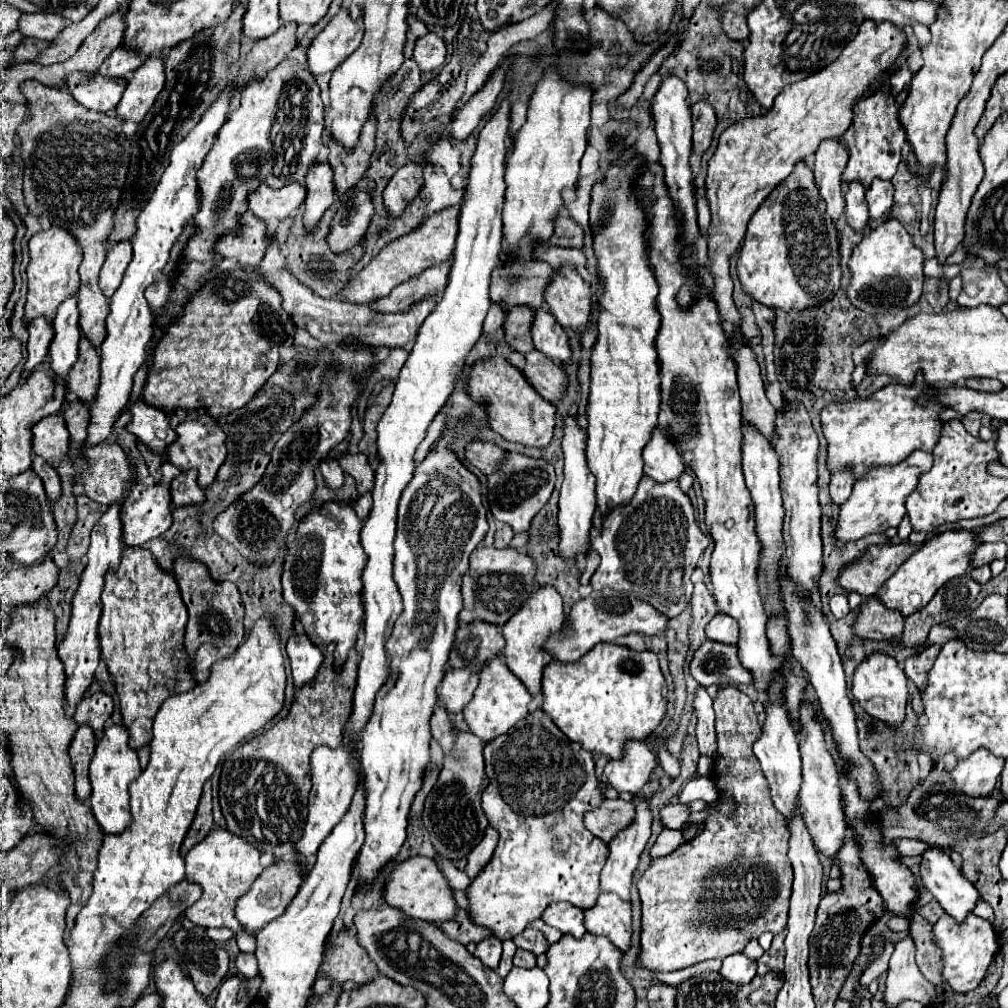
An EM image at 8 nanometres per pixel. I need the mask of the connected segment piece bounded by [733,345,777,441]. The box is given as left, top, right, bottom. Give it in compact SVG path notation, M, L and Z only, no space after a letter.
M749 345L733 351L733 361L737 363L739 393L743 405L743 419L755 425L769 441L775 441L775 415L777 411L765 395L765 385L759 373L757 357Z

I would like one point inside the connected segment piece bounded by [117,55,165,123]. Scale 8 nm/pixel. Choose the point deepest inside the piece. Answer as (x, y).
(146, 83)

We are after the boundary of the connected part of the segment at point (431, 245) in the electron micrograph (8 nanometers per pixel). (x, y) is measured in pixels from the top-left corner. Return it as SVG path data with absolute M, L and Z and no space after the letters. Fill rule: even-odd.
M457 205L449 207L449 209L441 209L441 211L433 213L431 217L427 217L425 223L421 227L417 227L415 231L391 241L387 247L381 249L381 253L365 269L361 269L361 273L357 273L357 277L353 281L349 281L349 285L345 285L345 289L341 291L341 299L355 303L355 305L367 305L371 301L377 301L377 299L389 295L391 289L405 283L413 275L417 275L433 265L445 263L453 255L453 249L455 249L457 219L459 219Z

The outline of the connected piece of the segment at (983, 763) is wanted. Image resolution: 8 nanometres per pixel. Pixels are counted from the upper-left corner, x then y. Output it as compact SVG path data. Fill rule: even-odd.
M977 749L965 759L957 761L953 769L955 785L969 797L987 797L995 789L995 783L1003 771L1005 759L995 757L989 749Z

